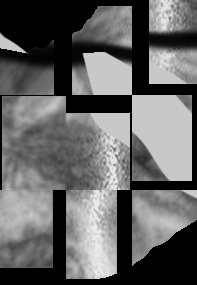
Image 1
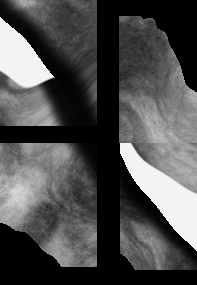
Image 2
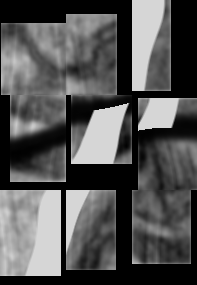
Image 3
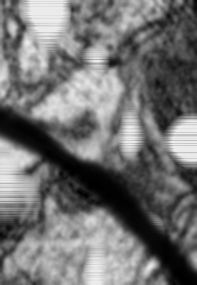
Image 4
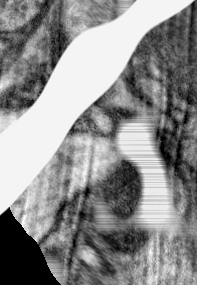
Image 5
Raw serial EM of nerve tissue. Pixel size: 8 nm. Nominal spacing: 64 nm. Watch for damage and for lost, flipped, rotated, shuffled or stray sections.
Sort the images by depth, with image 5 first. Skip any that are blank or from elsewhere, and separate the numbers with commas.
5, 3, 4, 1, 2

